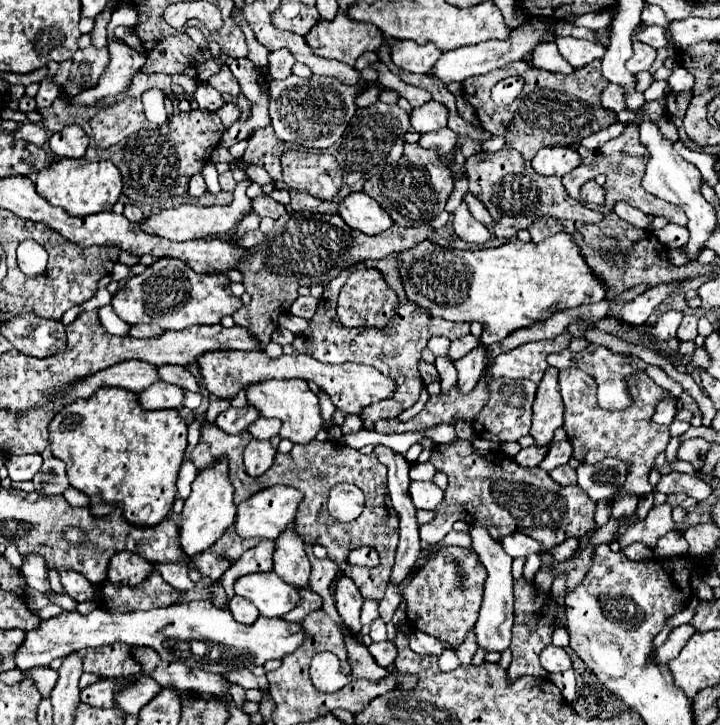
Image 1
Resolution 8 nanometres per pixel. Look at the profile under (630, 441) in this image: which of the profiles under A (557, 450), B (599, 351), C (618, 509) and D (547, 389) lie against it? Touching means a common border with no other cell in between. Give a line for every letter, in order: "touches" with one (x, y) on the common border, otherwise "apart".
A: touches (571, 446)
B: touches (596, 388)
C: touches (624, 496)
D: touches (561, 398)

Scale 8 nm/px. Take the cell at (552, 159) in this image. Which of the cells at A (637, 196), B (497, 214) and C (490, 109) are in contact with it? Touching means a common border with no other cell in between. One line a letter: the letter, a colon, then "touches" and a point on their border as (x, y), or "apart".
A: touches (571, 170)
B: touches (542, 174)
C: touches (552, 146)

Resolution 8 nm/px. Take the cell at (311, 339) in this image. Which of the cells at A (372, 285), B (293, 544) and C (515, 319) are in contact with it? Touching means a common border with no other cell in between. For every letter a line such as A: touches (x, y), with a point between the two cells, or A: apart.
A: touches (365, 325)
B: apart
C: touches (404, 288)

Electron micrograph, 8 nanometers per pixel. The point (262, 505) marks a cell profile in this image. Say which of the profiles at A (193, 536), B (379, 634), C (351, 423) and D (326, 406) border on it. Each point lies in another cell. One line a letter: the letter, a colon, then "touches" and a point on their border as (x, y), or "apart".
A: touches (235, 514)
B: apart
C: apart
D: apart

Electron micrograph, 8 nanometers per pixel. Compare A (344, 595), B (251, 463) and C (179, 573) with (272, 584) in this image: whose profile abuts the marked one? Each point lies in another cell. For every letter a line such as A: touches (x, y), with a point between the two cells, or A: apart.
A: apart
B: apart
C: apart

